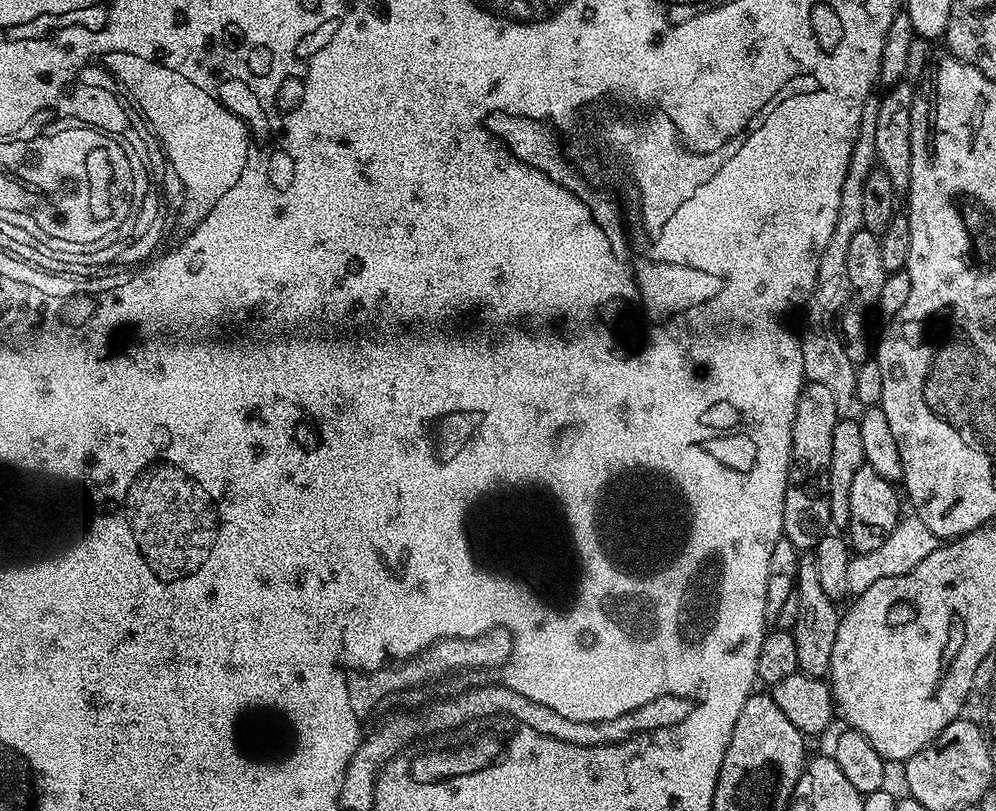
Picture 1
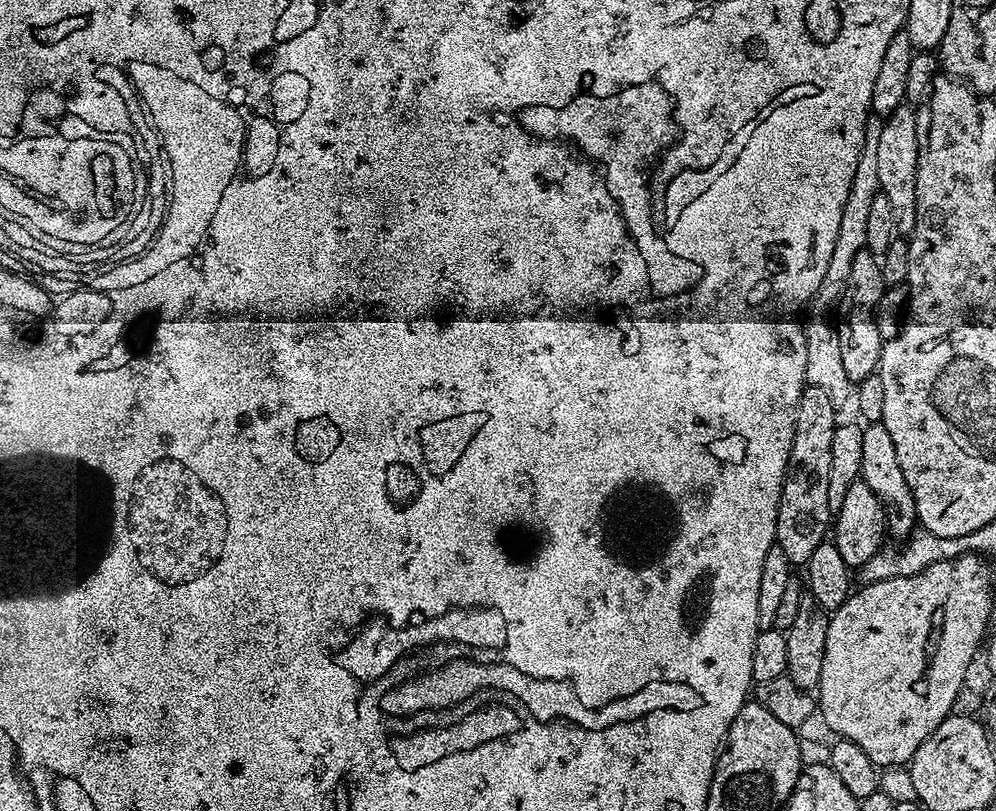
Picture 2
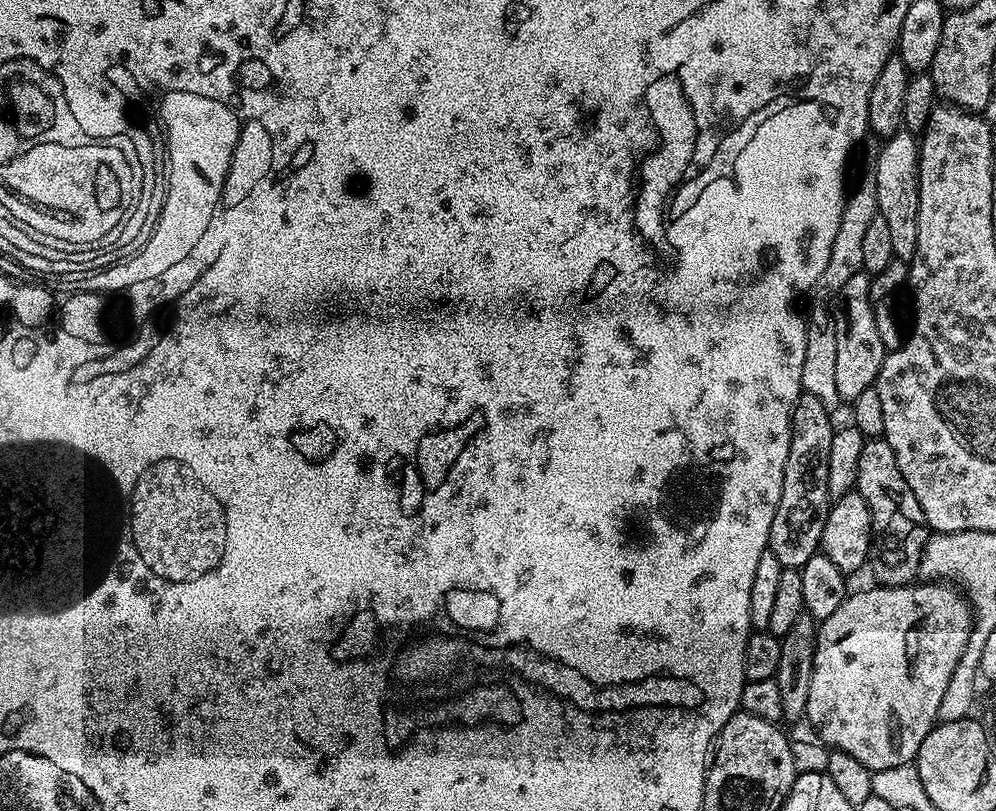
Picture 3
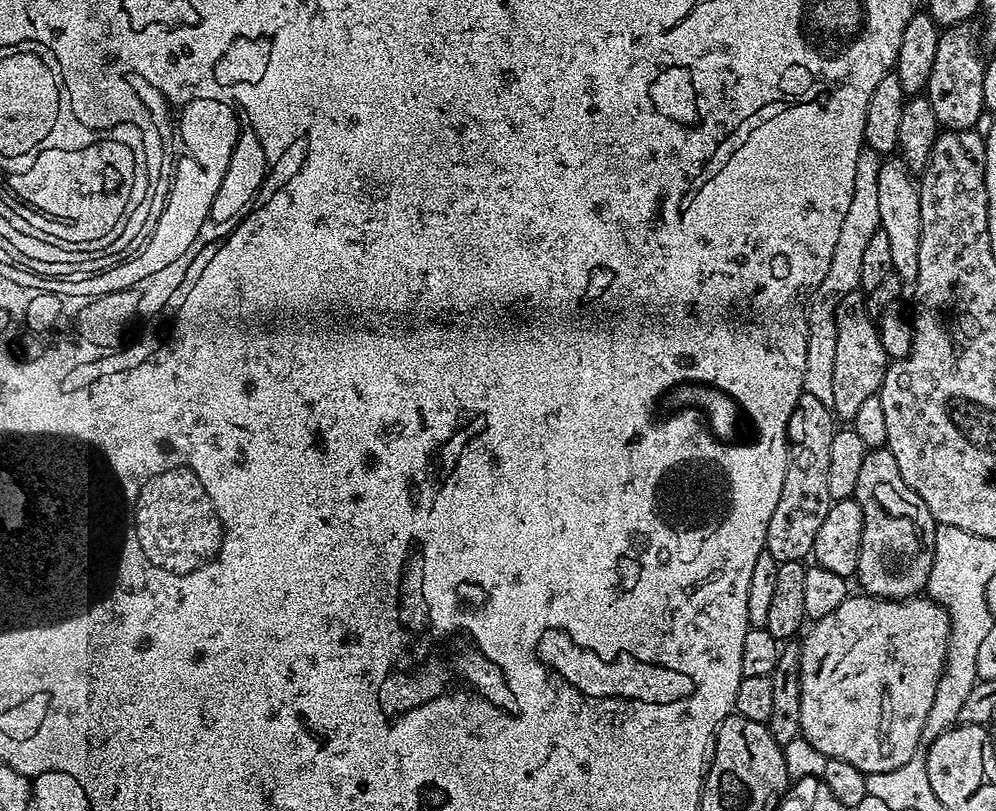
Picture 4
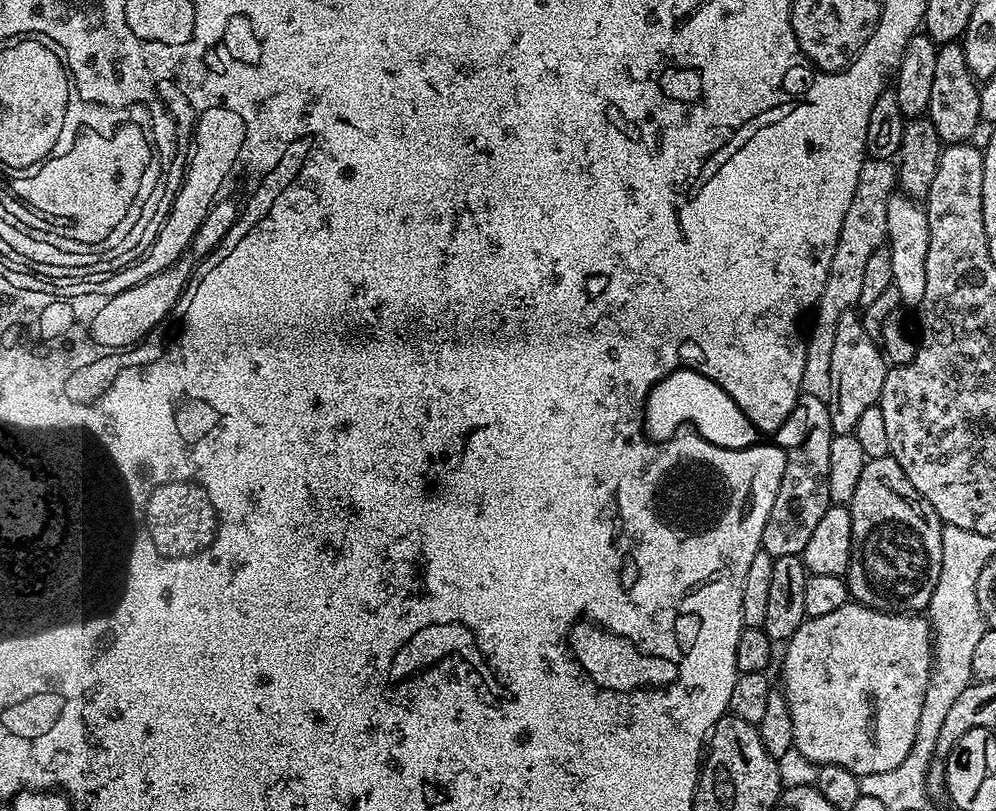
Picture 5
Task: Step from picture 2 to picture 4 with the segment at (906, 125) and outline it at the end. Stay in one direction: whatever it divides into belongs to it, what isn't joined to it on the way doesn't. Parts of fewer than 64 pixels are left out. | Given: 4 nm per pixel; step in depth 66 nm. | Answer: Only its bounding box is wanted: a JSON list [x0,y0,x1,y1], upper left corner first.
[878,158,922,282]

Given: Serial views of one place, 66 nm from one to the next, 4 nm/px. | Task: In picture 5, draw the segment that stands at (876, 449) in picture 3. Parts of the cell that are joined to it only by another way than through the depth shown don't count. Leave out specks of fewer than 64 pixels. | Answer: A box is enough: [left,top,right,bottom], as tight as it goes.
[846,454,942,613]

